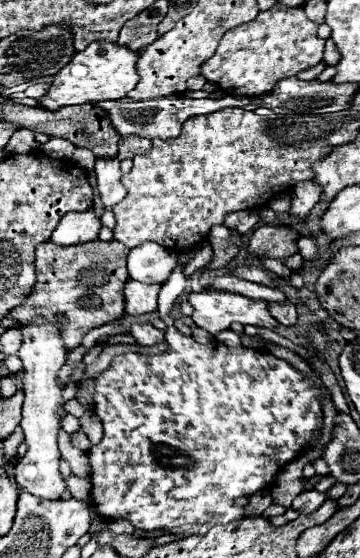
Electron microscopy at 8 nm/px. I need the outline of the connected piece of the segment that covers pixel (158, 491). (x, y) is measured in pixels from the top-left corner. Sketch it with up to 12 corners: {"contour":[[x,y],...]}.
{"contour":[[176,330],[94,376],[106,520],[204,536],[322,430],[286,360]]}

